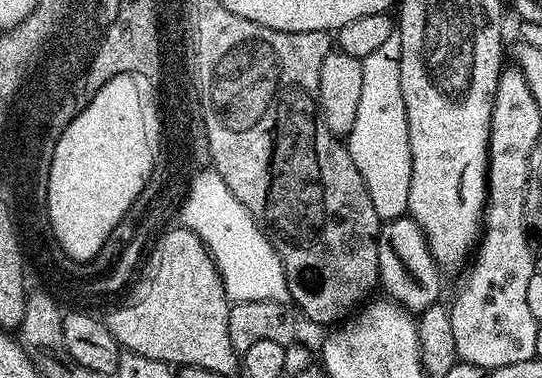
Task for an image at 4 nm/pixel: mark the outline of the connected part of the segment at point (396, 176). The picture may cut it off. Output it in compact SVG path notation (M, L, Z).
M394 33L375 53L361 60L363 89L359 93L359 111L355 113L355 125L349 130L347 146L365 182L371 205L382 221L402 218L409 210L409 186L411 185L411 149L409 126L405 116L405 102L401 92L401 37Z

